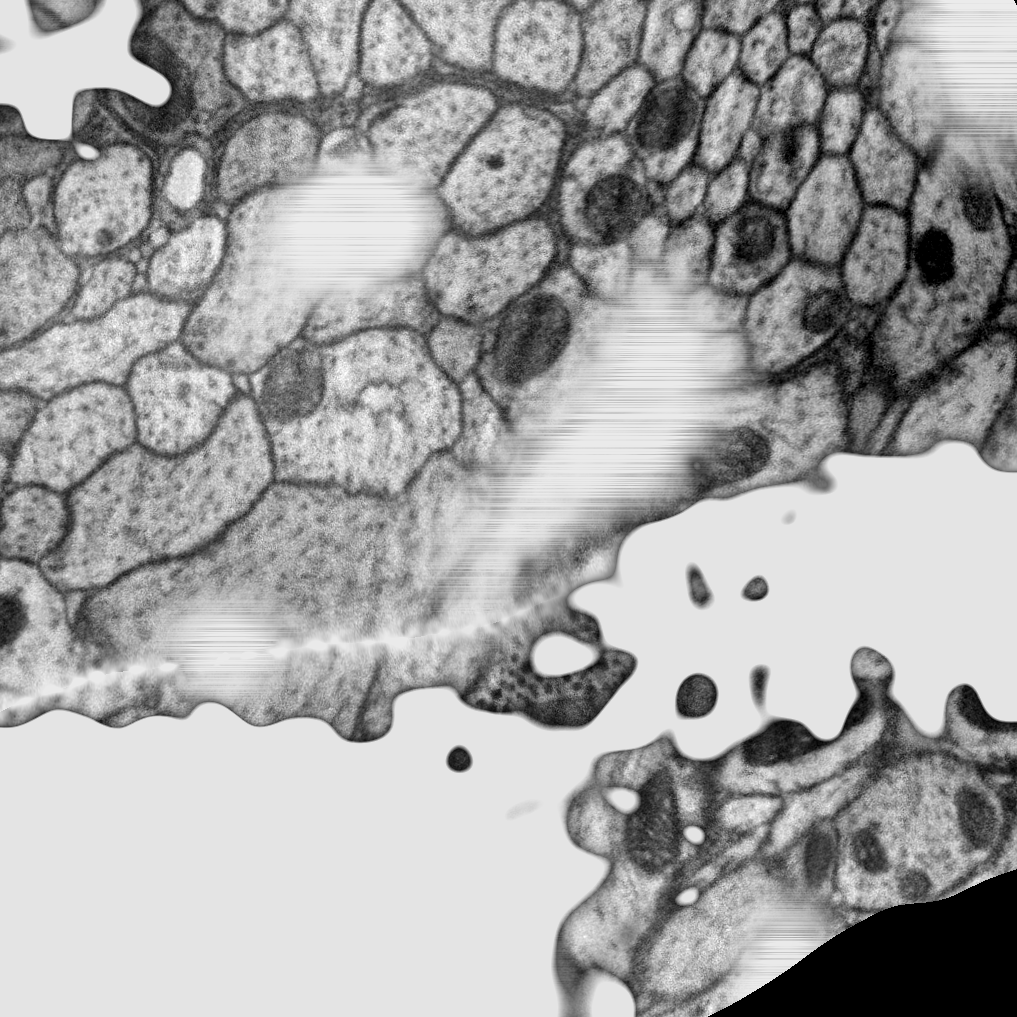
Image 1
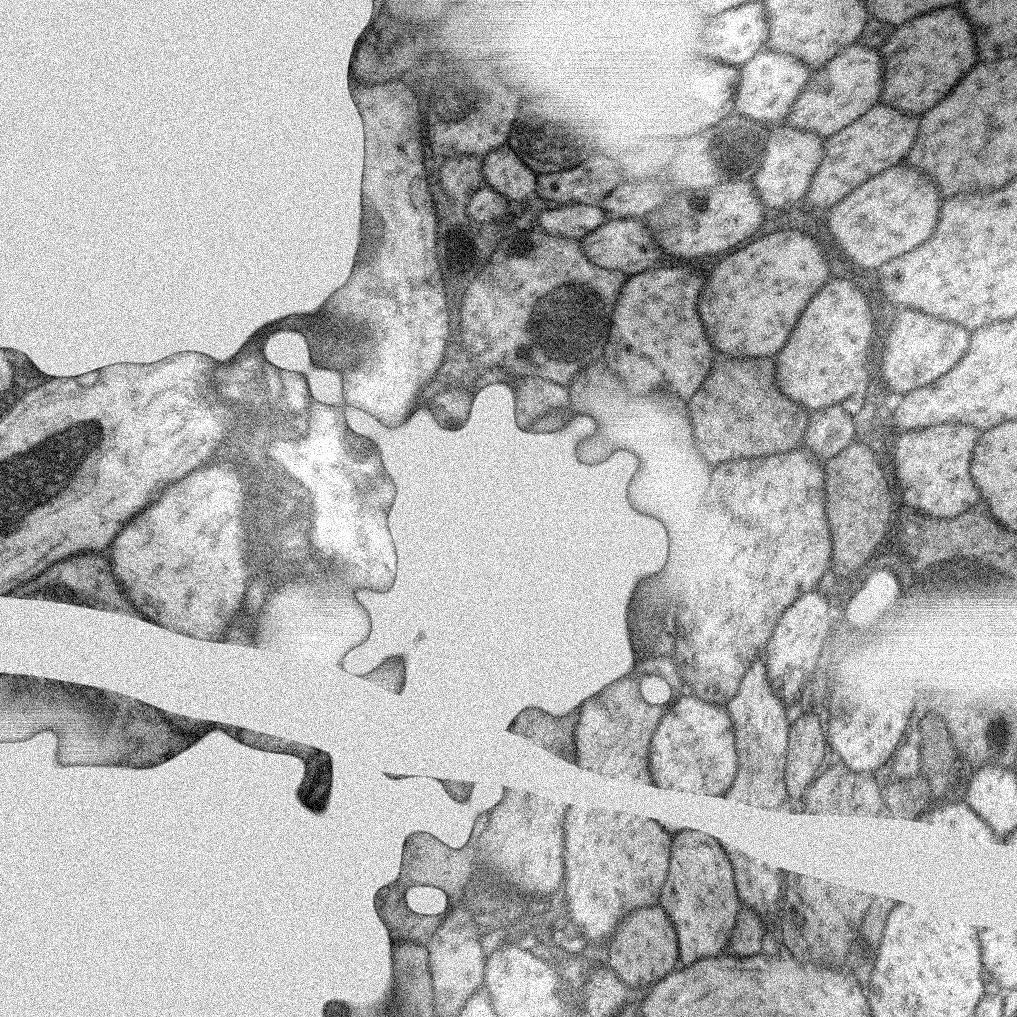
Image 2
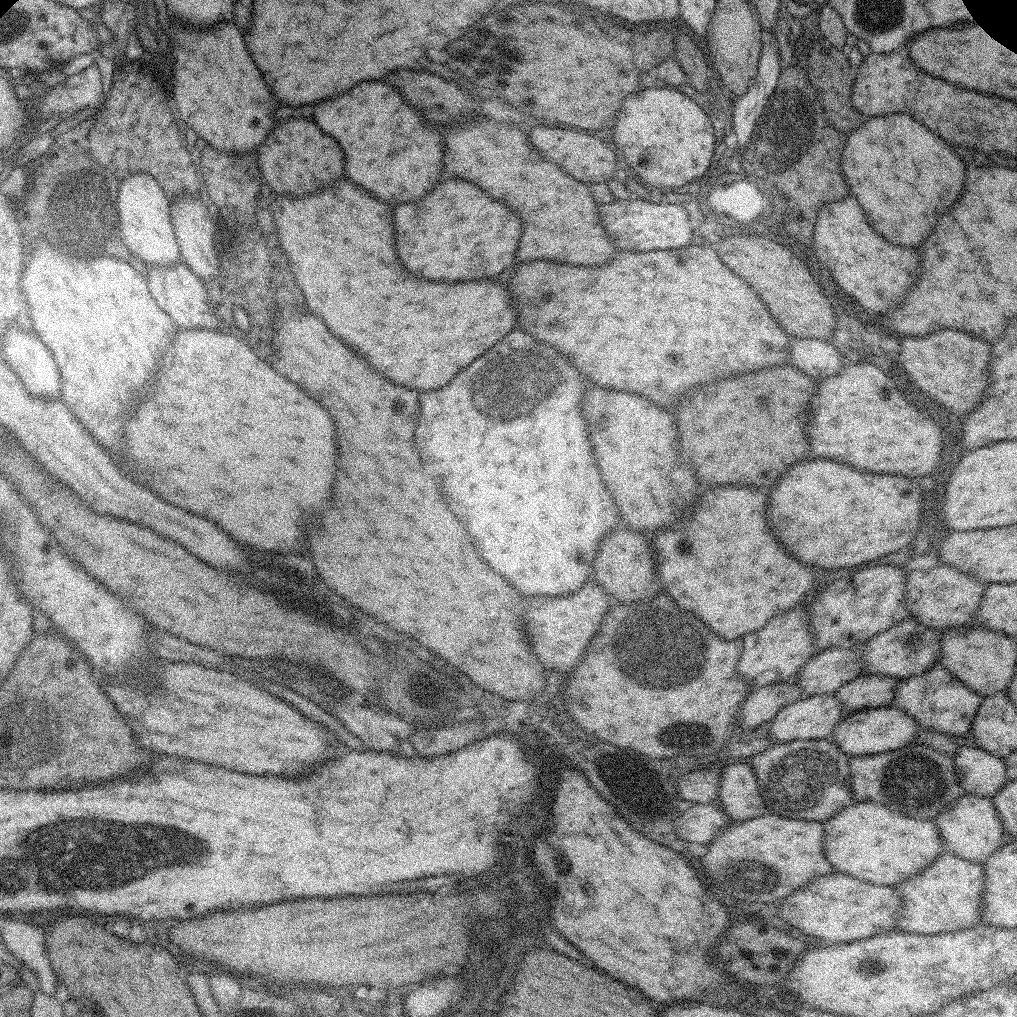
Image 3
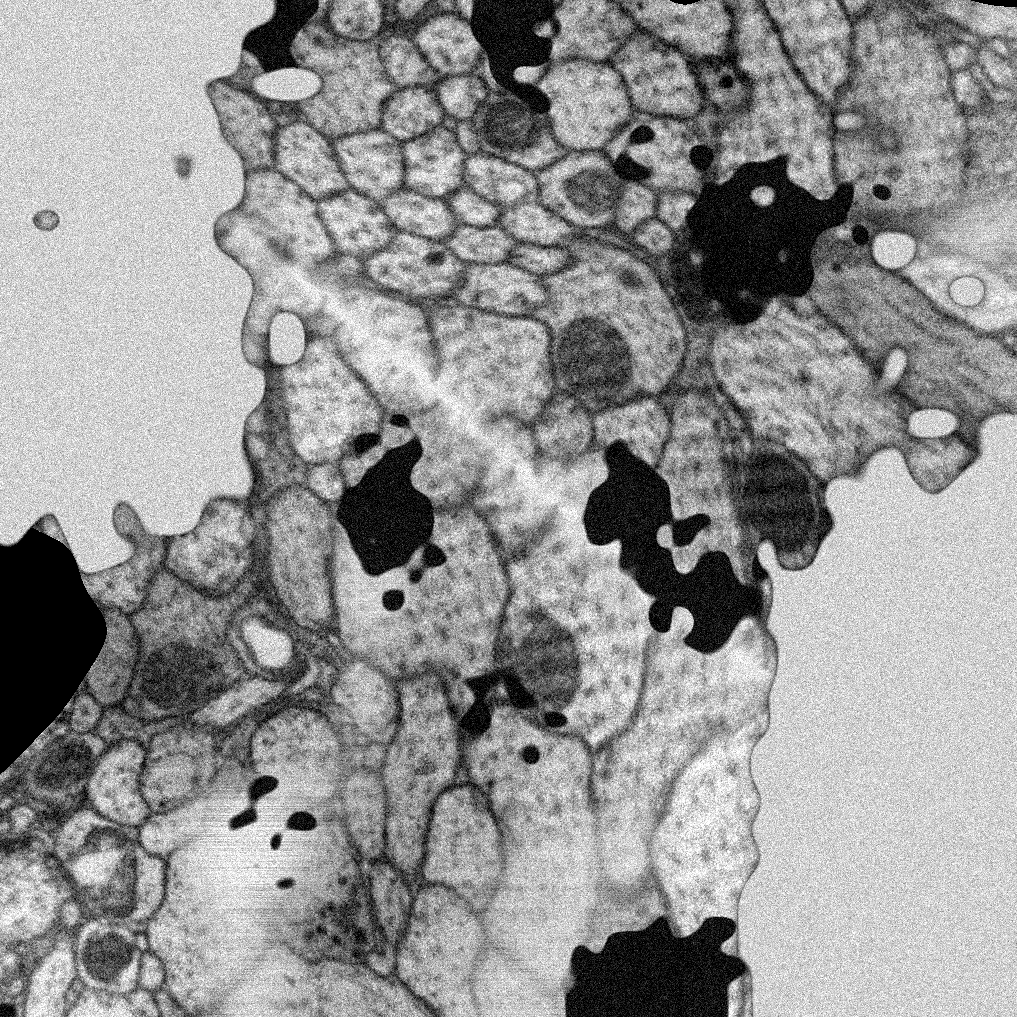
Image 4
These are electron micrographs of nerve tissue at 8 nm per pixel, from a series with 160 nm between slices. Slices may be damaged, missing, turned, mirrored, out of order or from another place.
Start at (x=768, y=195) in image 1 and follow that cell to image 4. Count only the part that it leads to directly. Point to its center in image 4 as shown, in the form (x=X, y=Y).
(x=510, y=125)

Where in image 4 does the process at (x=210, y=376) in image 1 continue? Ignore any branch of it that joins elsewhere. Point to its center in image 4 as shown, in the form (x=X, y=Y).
(x=466, y=851)

